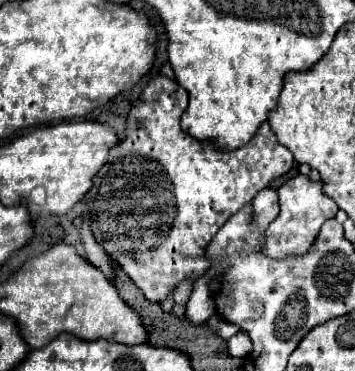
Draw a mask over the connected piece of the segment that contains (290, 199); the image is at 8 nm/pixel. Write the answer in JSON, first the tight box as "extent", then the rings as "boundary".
{"extent":[260,176,338,260],"boundary":[[[294,176],[288,178],[280,188],[280,214],[270,222],[260,252],[274,260],[284,260],[288,256],[302,256],[308,254],[310,246],[314,244],[322,224],[328,218],[334,218],[338,212],[336,202],[322,192],[322,182],[310,182],[308,176]]]}

